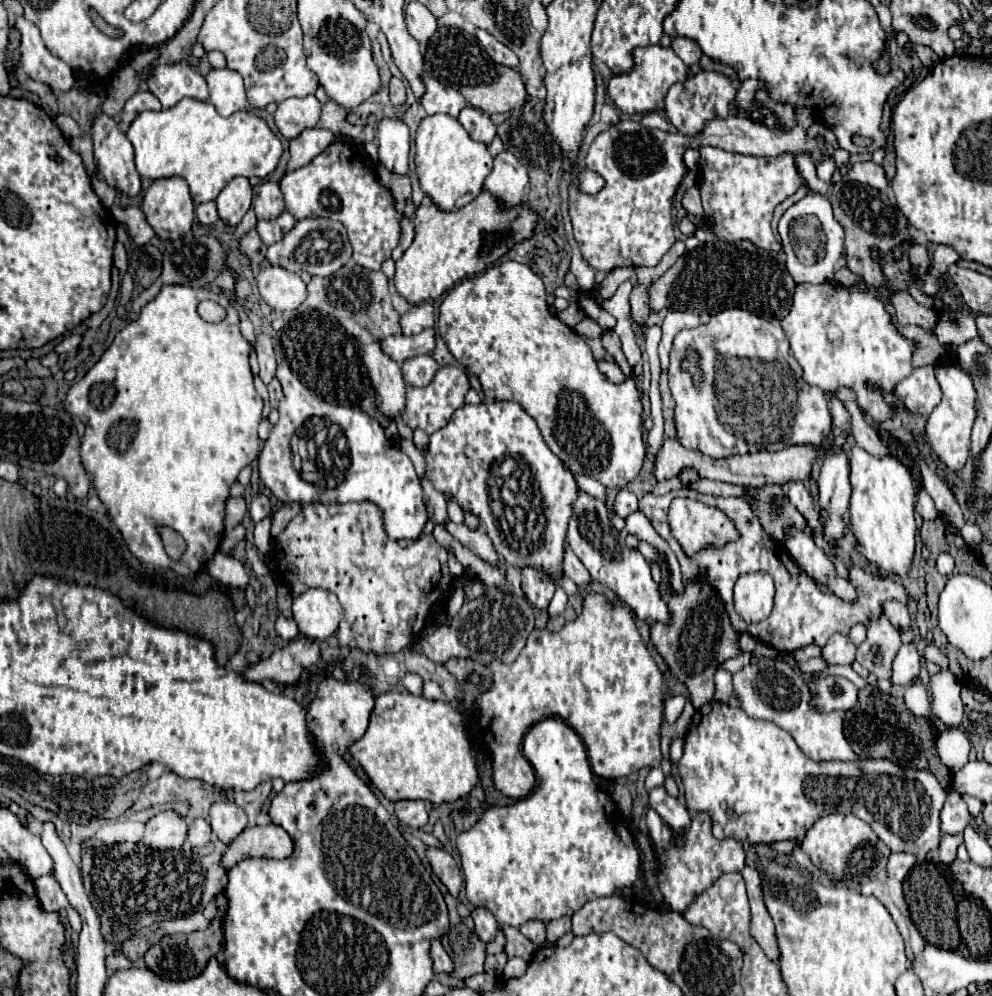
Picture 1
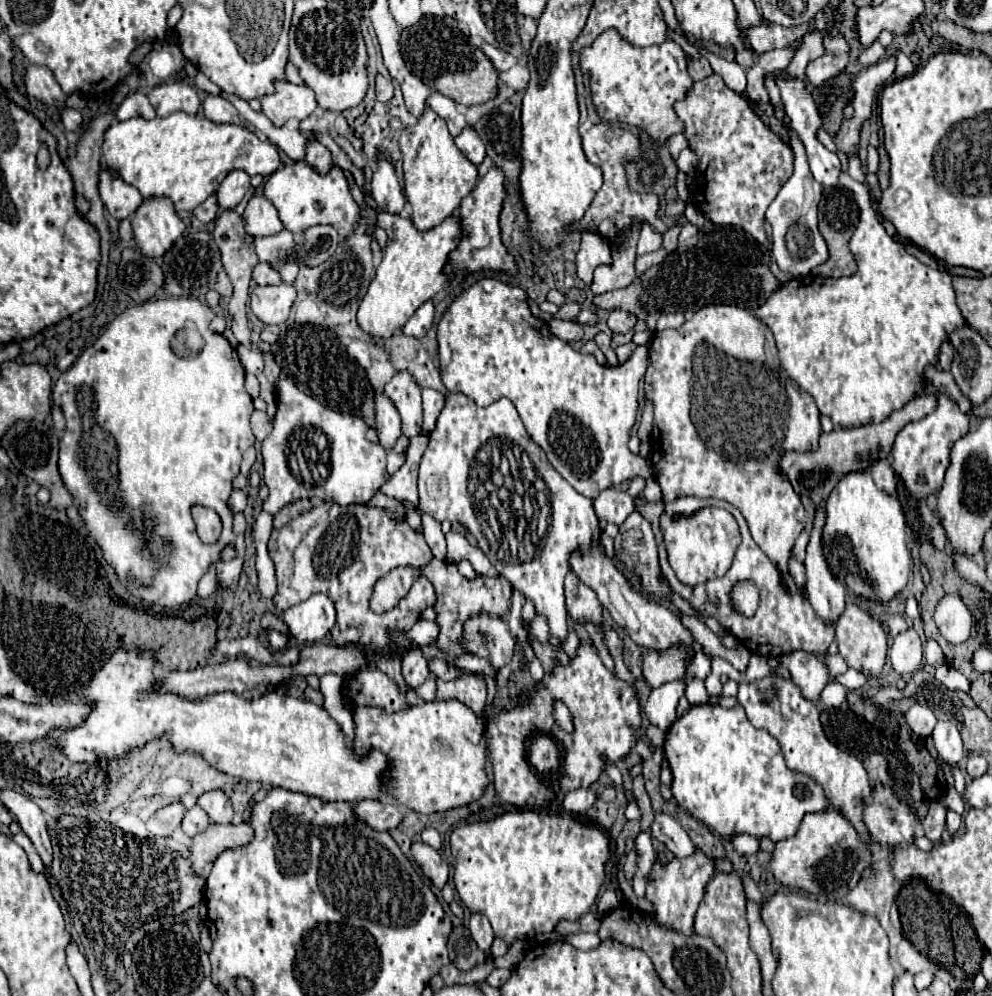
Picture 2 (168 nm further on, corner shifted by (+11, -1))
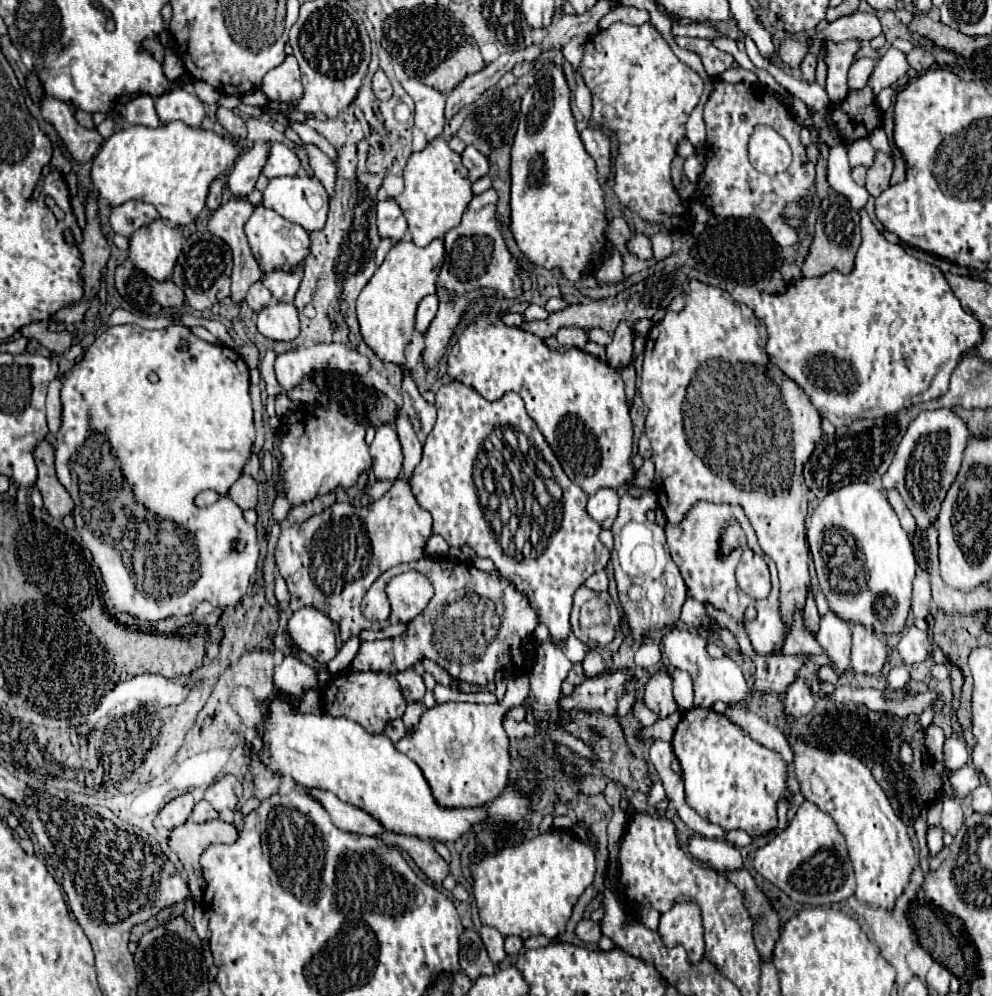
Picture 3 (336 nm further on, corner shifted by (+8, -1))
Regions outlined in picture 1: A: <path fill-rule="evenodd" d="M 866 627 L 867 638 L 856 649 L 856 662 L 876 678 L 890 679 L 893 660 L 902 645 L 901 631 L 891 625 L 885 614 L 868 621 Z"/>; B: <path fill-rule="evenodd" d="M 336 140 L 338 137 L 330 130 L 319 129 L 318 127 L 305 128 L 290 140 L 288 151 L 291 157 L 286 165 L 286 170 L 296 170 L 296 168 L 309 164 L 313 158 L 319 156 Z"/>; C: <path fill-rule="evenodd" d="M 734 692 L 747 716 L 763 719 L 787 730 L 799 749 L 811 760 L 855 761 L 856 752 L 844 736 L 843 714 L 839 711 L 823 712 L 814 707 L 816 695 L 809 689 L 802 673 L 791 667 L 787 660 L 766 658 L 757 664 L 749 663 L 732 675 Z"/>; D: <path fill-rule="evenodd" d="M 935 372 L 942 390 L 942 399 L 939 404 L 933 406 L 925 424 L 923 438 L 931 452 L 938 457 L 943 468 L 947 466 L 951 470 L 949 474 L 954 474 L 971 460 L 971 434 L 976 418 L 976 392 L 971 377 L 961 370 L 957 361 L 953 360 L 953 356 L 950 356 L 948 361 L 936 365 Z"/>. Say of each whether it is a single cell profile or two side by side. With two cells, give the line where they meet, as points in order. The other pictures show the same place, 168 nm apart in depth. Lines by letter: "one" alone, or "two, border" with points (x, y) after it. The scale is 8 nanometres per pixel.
A: one
B: one
C: one
D: one

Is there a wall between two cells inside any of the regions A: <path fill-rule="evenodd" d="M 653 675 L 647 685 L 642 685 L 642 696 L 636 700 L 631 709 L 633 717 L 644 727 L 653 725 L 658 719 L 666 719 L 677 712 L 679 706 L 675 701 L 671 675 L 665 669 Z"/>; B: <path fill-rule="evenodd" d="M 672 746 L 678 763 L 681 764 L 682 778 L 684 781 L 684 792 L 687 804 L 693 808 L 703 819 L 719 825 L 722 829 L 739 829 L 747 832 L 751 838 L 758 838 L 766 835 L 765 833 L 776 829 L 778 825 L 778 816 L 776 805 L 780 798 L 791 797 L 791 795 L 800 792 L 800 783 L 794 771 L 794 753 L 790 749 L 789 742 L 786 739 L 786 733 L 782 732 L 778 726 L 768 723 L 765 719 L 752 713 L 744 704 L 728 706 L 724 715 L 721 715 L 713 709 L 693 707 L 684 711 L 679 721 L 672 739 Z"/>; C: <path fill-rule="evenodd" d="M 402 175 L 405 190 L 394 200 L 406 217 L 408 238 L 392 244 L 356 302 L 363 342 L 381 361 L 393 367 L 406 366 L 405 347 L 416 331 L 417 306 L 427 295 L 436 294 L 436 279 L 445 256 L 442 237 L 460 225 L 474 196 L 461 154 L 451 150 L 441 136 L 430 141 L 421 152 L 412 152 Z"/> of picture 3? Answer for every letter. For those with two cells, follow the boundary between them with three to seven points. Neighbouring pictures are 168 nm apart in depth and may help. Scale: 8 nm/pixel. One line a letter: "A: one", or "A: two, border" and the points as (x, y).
A: two, border (640, 698), (649, 709), (658, 718)
B: two, border (724, 715), (756, 742), (771, 748), (781, 757), (786, 765), (786, 789), (791, 794)
C: two, border (407, 238), (419, 246), (424, 246), (435, 238), (441, 239)

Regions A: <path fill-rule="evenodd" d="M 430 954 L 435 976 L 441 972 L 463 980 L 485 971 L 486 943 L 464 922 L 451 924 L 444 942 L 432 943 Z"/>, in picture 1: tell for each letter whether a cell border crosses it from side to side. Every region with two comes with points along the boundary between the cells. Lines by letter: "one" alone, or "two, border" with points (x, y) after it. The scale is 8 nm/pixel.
A: two, border (444, 941), (454, 966), (452, 974)

